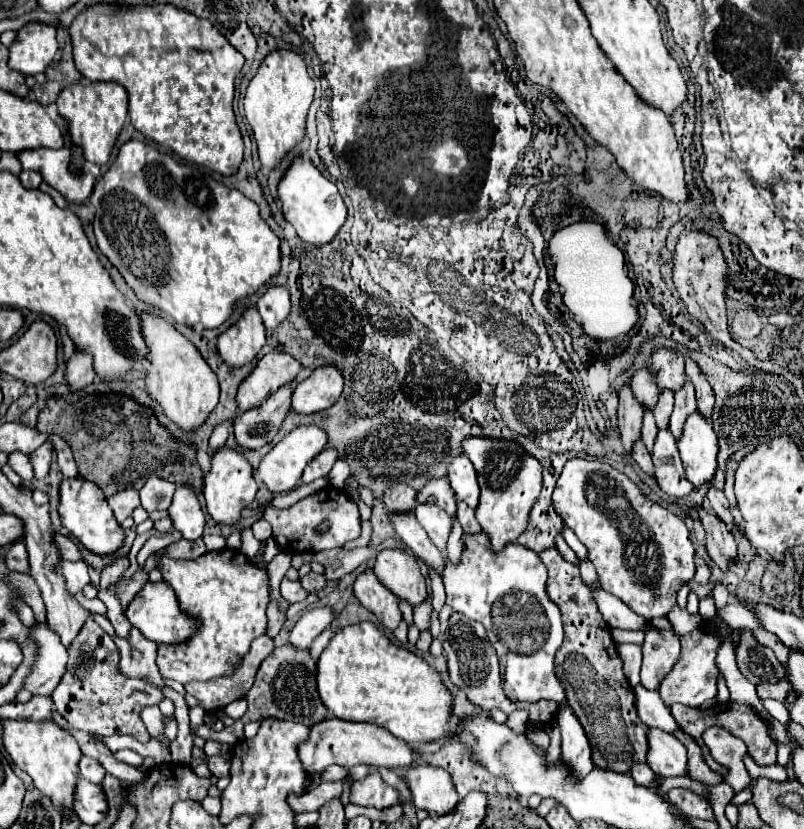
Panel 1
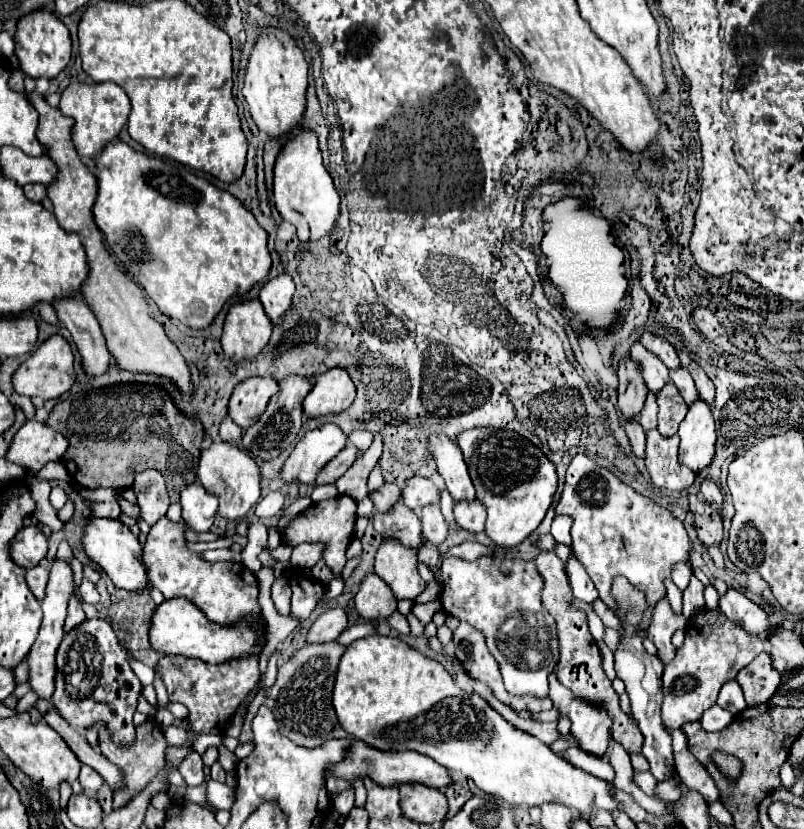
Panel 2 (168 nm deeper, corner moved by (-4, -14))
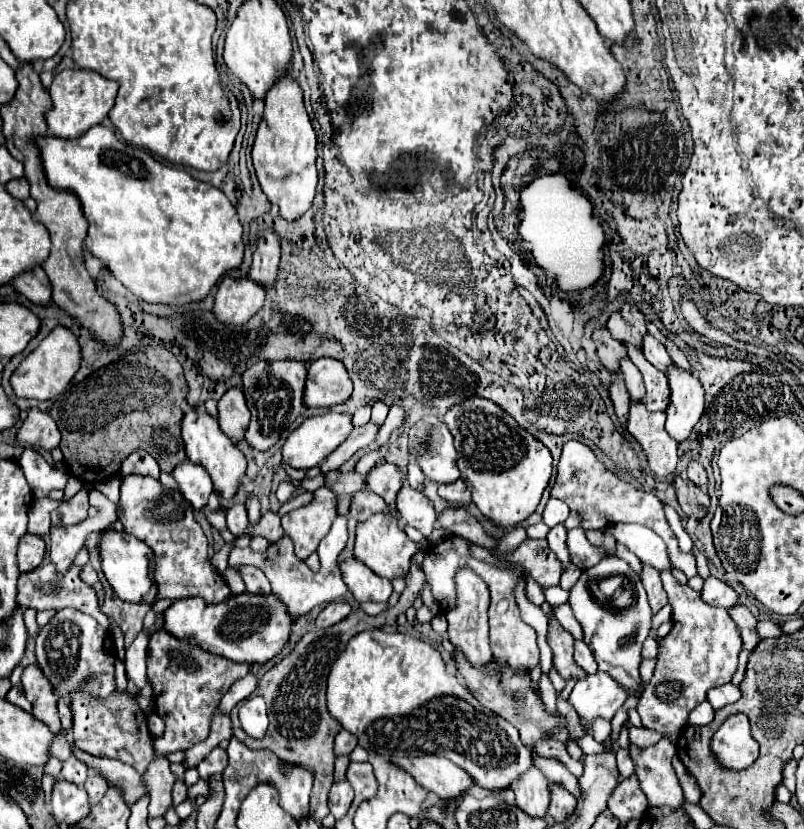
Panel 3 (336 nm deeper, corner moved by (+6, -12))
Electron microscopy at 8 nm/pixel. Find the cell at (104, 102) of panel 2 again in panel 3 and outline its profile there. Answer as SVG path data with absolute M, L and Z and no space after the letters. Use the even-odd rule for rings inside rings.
M71 68L63 70L53 78L53 84L49 86L51 94L51 108L47 112L47 126L53 136L59 138L79 138L83 136L91 126L101 124L103 118L109 114L109 110L115 104L117 94L117 82L103 78L101 74L93 70L81 70Z

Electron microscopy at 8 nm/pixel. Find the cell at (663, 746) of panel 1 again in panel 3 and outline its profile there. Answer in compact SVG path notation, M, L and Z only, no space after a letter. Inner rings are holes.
M607 556L597 566L583 570L579 580L569 590L569 604L573 608L575 618L583 626L583 638L587 638L587 646L591 648L595 662L599 664L599 670L609 672L621 686L625 686L629 690L629 694L633 694L637 690L637 686L641 684L641 676L639 676L641 646L651 630L651 608L649 608L647 594L645 594L639 574L635 574L625 560L621 560L617 556ZM609 576L623 578L623 598L625 600L615 602L615 606L601 604L591 590L593 584L597 584L601 578L609 578Z

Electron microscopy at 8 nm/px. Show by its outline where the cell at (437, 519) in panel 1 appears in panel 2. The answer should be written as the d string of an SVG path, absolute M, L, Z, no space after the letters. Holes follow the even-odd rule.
M431 504L431 506L425 506L423 512L421 512L421 524L423 524L423 536L429 544L433 546L439 546L445 542L447 538L447 524L445 524L445 518L439 510L437 504Z

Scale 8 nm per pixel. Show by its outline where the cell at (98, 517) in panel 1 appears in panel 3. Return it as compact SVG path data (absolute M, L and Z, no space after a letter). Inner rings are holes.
M105 530L99 540L103 572L113 586L115 594L125 602L135 604L155 604L157 602L157 584L153 582L153 550L145 546L139 538L133 538L125 532Z

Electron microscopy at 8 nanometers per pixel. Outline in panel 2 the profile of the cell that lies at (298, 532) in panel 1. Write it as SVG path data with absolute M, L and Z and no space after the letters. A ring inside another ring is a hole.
M337 496L331 500L323 500L319 504L311 504L305 512L301 512L299 516L295 516L287 528L281 532L283 544L287 544L289 548L303 544L303 542L325 542L327 550L325 550L325 562L327 566L333 570L333 574L339 574L347 562L345 552L347 546L351 542L351 534L355 532L355 520L357 520L357 502L349 496Z

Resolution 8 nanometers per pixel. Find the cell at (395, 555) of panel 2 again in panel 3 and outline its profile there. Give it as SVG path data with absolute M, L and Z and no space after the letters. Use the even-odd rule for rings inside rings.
M391 510L389 514L373 514L373 518L359 522L355 534L357 534L355 558L361 560L363 564L367 564L375 574L389 578L389 580L393 580L397 576L405 576L409 572L409 562L411 562L413 554L417 554L419 550L429 546L429 540L423 540L417 544L407 538L407 534L399 528L395 510Z

